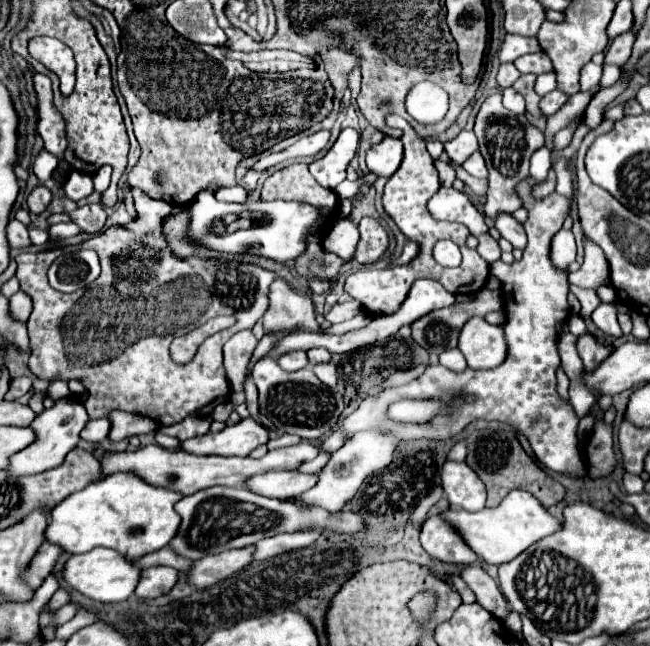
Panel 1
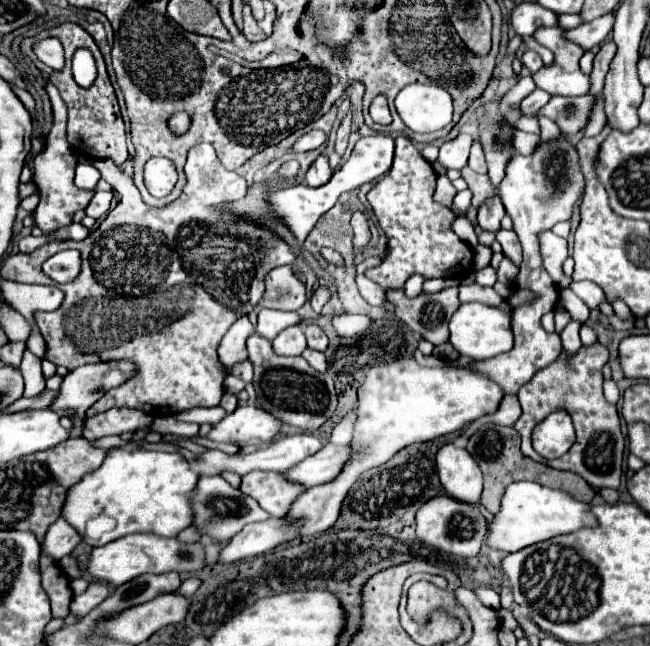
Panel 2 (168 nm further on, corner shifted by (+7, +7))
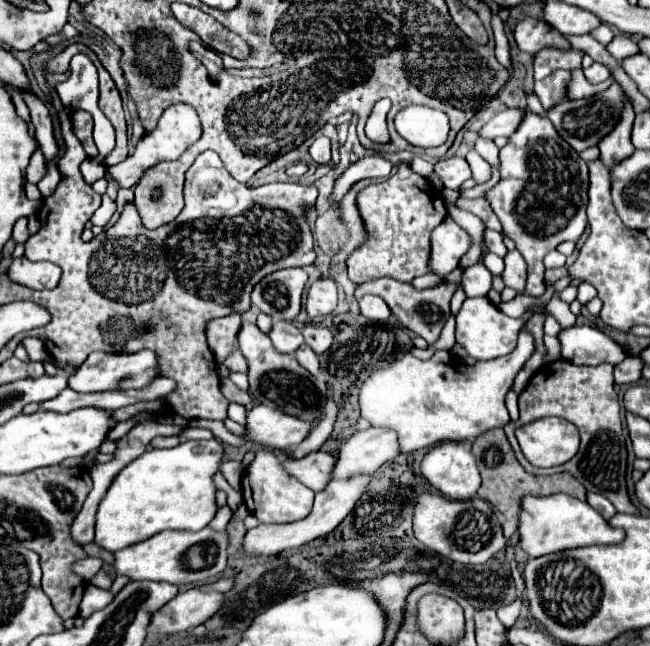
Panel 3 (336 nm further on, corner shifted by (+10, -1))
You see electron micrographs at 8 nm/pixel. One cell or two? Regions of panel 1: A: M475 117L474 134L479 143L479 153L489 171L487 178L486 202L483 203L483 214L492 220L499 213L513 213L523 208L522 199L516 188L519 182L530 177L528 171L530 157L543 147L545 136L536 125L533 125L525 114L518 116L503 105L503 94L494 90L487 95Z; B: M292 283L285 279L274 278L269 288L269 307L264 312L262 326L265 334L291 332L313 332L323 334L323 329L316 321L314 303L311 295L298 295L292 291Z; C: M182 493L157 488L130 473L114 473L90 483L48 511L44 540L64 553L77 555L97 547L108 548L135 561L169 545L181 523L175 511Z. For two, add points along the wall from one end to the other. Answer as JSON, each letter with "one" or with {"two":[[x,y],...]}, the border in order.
{"A":"one","B":"one","C":"one"}

